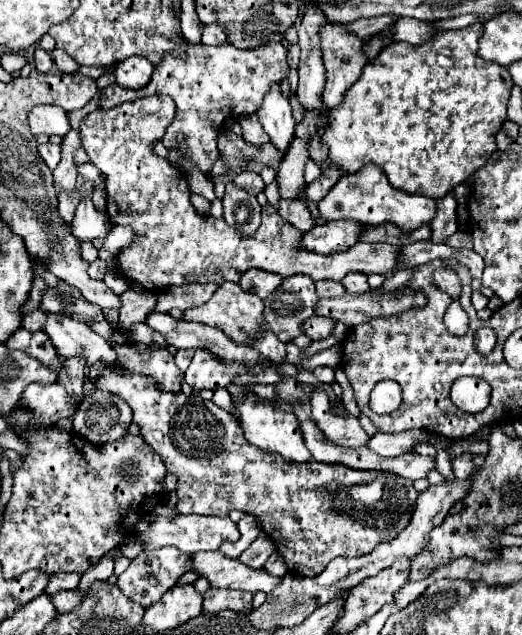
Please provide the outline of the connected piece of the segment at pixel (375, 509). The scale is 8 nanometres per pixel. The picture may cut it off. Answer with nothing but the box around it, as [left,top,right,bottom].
[45,313,417,575]

